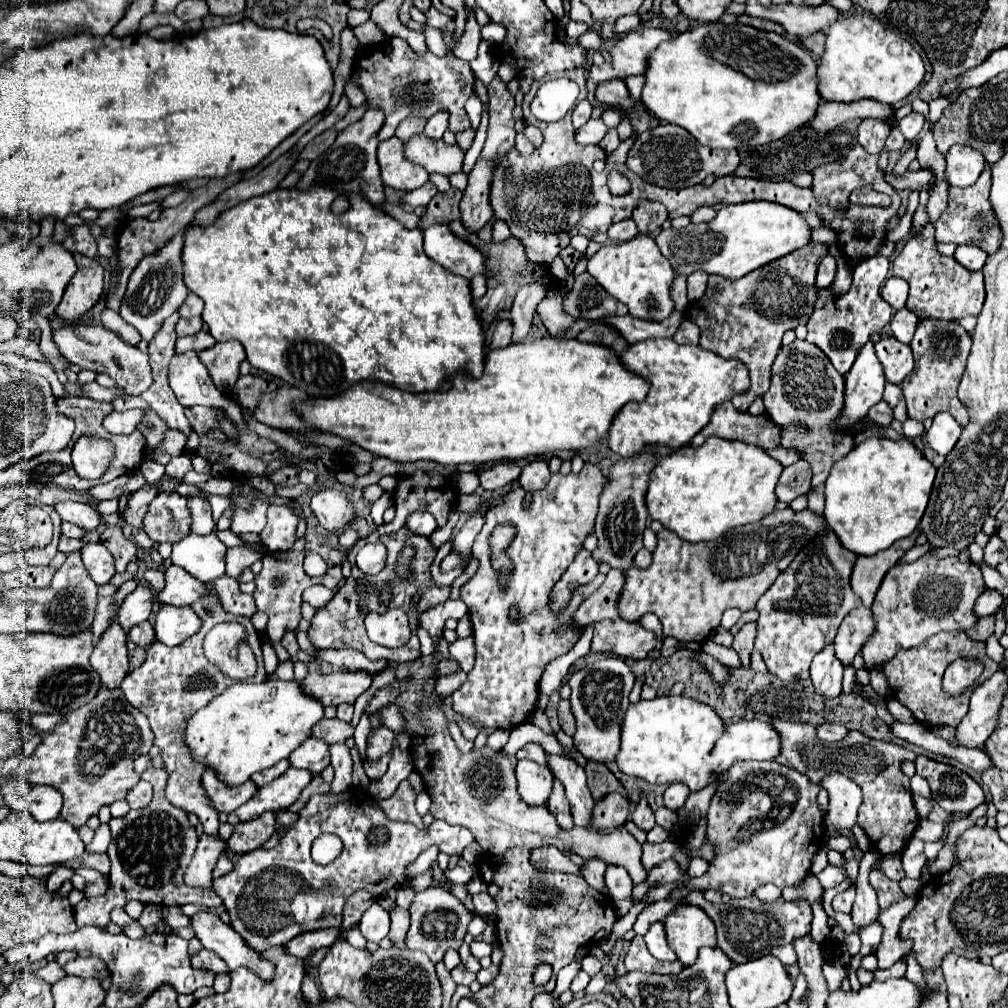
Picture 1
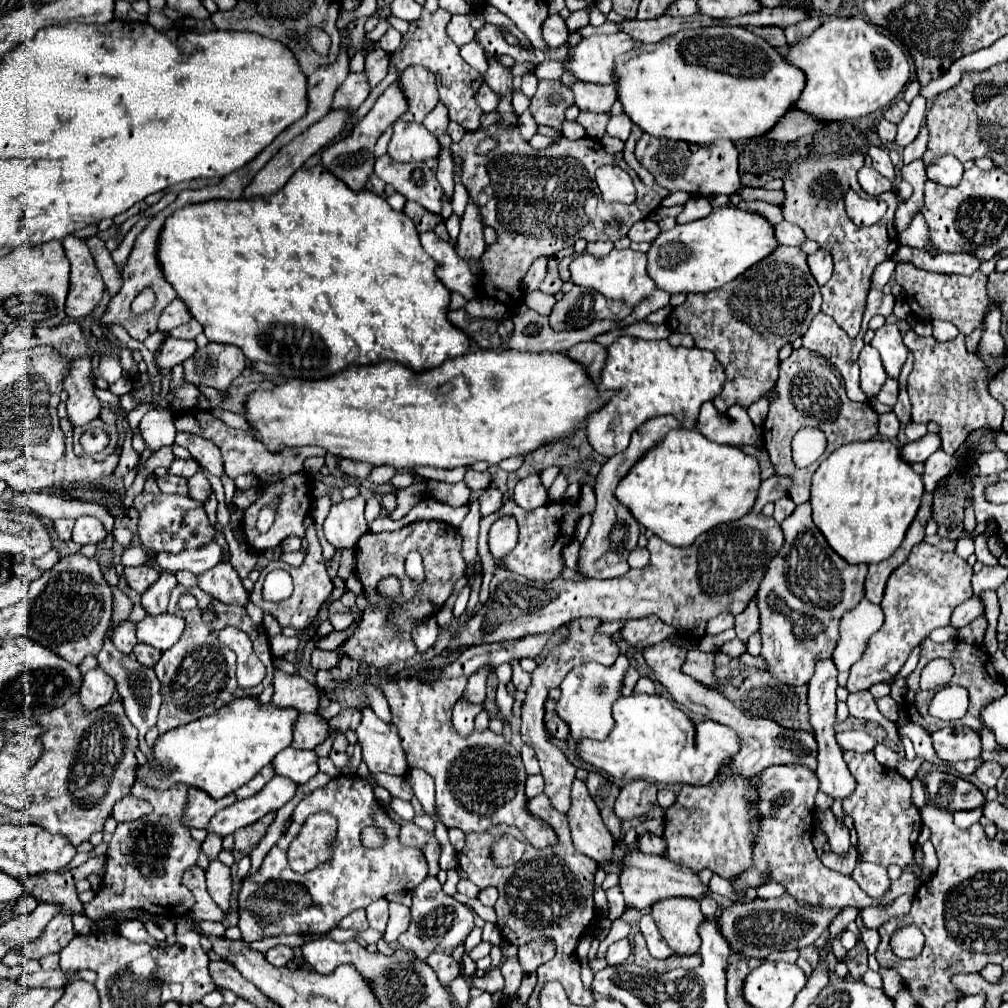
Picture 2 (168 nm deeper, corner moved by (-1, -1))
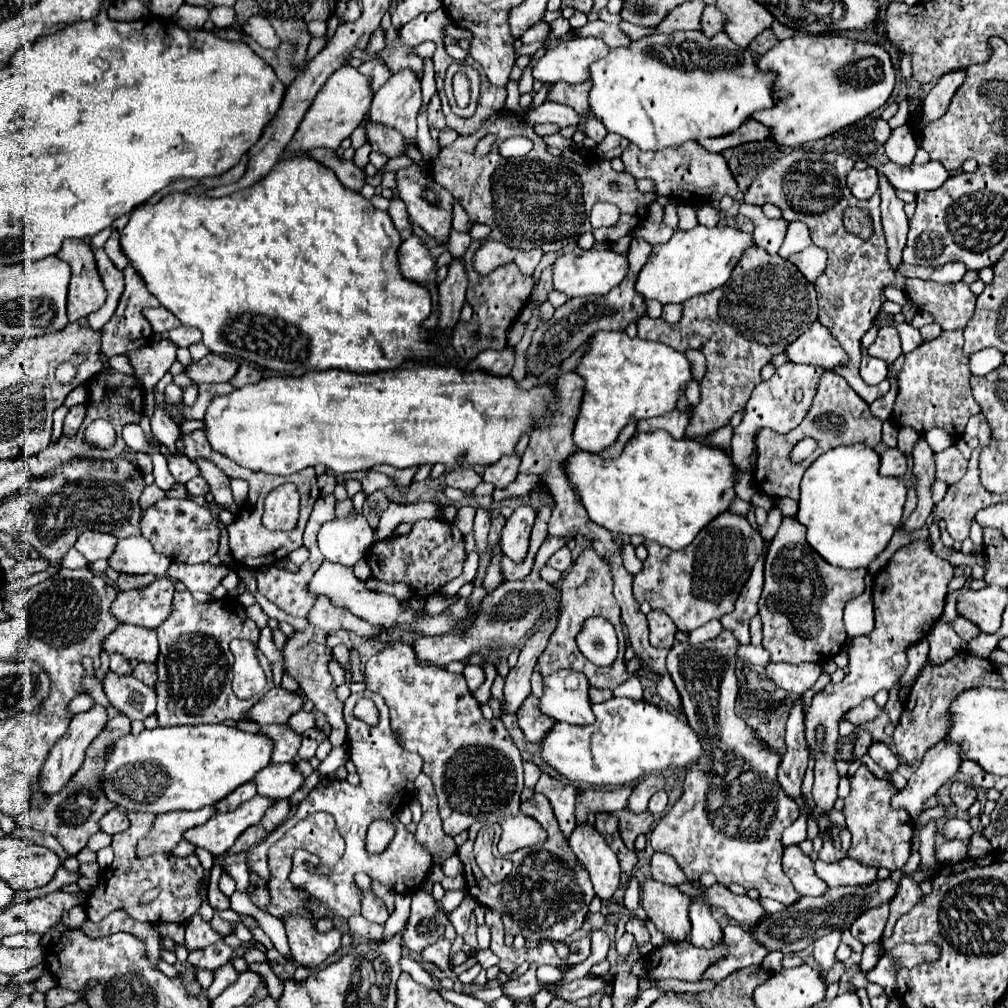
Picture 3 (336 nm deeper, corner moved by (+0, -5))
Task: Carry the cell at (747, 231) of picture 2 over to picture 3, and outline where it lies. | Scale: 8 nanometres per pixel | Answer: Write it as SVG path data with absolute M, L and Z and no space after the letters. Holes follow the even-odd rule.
M699 224L693 230L675 230L669 242L653 246L649 260L639 272L635 290L643 298L659 300L661 304L681 304L697 294L707 294L723 286L745 250L751 246L755 246L753 234L747 234L735 226L717 224L713 228L707 228Z

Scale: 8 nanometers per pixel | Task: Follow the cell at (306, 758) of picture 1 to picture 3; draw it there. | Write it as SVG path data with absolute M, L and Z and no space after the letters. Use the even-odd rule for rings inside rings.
M269 764L255 776L257 794L269 796L273 800L291 798L297 790L303 788L305 776L297 770L295 764Z

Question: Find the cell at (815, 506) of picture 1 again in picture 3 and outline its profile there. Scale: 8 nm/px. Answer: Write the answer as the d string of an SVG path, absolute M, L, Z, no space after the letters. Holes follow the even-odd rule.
M785 516L765 554L765 588L759 600L759 616L763 622L763 648L771 654L771 662L801 664L801 662L825 662L825 658L827 660L835 658L847 642L843 626L843 608L851 598L857 598L859 594L865 592L867 568L847 572L831 566L809 546L805 534L807 528L795 516Z

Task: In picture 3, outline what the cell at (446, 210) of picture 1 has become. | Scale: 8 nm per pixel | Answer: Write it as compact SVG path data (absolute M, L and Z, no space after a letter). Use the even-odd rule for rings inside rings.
M393 198L387 212L391 214L391 220L399 226L403 240L409 238L409 236L413 234L413 224L411 224L411 220L409 220L409 214L407 214L407 210L405 210L405 204L403 204L399 198Z

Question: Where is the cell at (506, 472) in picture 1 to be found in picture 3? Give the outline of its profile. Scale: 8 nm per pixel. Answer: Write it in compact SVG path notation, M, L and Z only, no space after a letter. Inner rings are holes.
M457 468L455 472L447 472L445 478L451 488L459 488L465 492L473 492L483 482L483 478L473 468Z

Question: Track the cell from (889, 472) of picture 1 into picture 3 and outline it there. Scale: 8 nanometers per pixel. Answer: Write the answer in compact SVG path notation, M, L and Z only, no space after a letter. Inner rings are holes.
M853 444L819 456L801 482L797 520L807 526L807 542L833 566L845 570L867 568L887 548L903 518L907 486L899 478L905 472L907 456L897 448L887 448L879 458L873 448Z

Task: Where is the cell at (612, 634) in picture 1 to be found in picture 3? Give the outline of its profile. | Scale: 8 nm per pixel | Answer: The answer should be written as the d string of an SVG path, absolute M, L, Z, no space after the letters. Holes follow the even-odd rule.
M651 610L649 612L649 628L651 628L651 644L655 648L671 648L673 646L677 628L671 622L671 618L667 618L659 610Z

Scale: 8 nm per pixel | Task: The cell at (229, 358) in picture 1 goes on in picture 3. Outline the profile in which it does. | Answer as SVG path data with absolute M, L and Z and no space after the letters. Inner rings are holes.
M209 352L205 358L199 362L193 362L185 368L185 374L195 382L195 384L205 384L205 382L229 382L239 364L231 358L219 356L215 352Z

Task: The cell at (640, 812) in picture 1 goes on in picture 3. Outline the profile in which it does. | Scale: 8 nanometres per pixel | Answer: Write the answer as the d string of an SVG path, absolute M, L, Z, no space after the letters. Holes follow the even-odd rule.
M653 852L651 856L651 876L657 882L669 884L669 886L679 886L683 880L687 880L681 872L681 868L675 864L675 858L663 852Z

